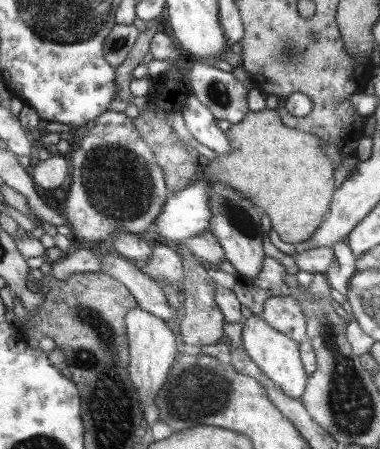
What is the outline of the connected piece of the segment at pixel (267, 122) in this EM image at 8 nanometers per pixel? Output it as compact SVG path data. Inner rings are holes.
M264 108L258 112L248 111L243 121L231 125L225 132L230 140L230 151L215 157L206 168L202 169L202 176L210 182L230 185L237 192L252 201L254 206L264 209L271 220L272 229L284 243L293 244L307 242L312 239L331 209L335 197L334 167L326 152L324 144L318 136L310 132L302 132L298 128L288 128L284 124L277 109Z

